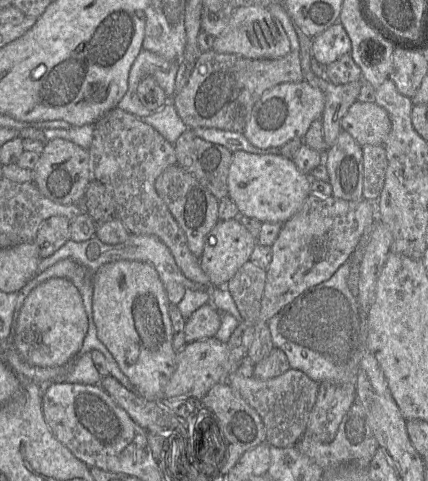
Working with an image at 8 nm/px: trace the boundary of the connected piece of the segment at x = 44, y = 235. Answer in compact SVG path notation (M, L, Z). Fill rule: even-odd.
M52 216L41 224L33 242L43 259L54 254L69 239L70 221L63 216Z

